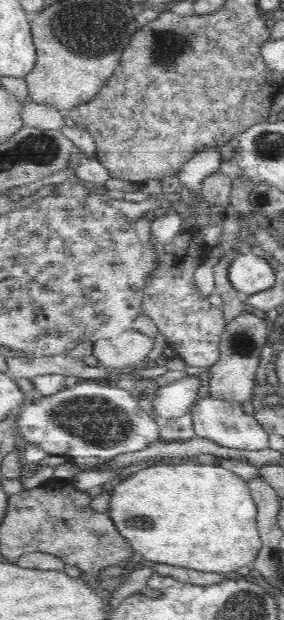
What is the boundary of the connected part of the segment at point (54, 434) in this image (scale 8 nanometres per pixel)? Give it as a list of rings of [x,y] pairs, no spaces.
[[[84,380],[74,385],[61,389],[54,395],[40,397],[38,401],[27,399],[18,412],[18,439],[24,443],[36,444],[47,454],[76,457],[102,457],[111,460],[120,453],[142,451],[148,445],[161,440],[159,425],[138,404],[138,399],[132,393],[110,383],[96,380]]]

